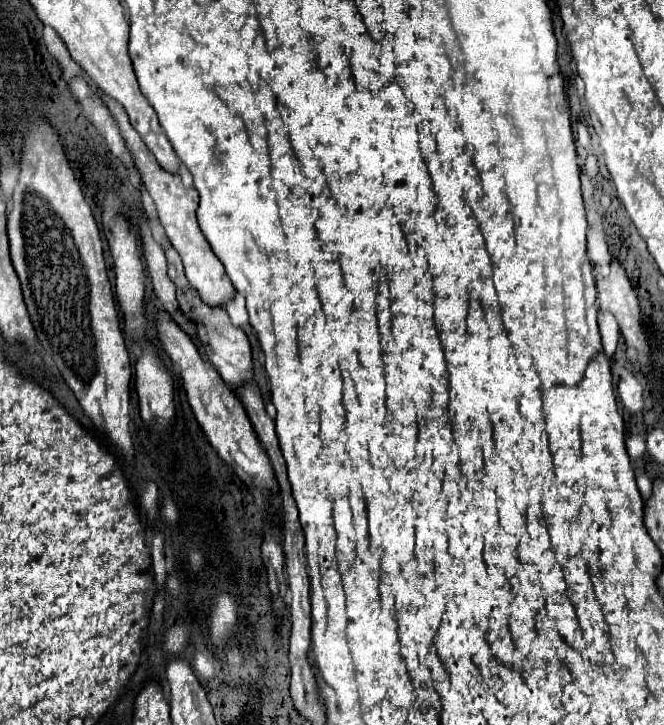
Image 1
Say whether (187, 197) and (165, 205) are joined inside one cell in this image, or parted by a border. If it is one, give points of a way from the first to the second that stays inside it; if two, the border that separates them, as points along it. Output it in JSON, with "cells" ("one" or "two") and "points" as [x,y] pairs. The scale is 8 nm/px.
{"cells":"one","points":[[176,205]]}

